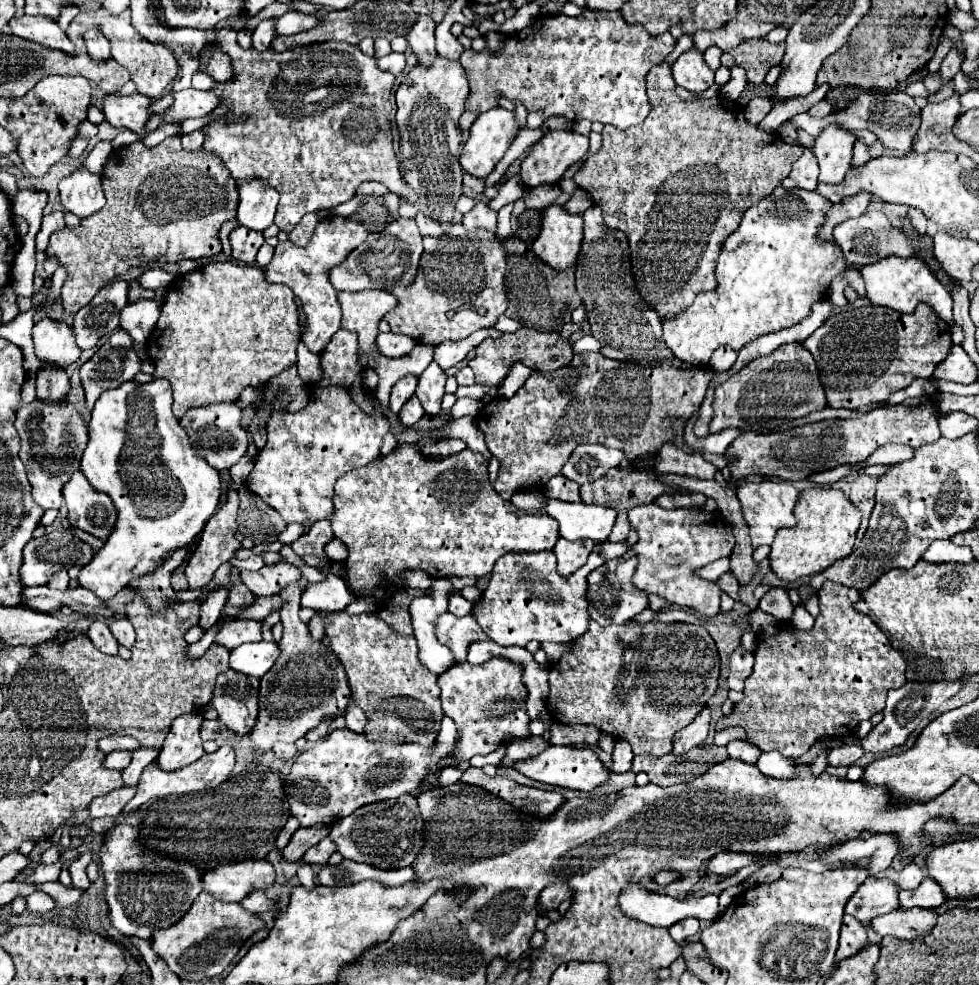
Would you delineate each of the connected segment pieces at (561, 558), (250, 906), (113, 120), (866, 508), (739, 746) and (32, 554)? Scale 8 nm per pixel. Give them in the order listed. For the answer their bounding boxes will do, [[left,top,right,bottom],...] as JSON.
[[553,538,595,578],[239,890,271,914],[103,94,151,136],[849,472,877,538],[727,740,761,764],[21,532,93,586]]

